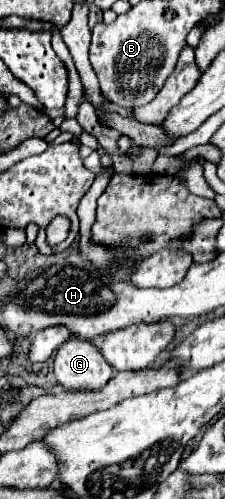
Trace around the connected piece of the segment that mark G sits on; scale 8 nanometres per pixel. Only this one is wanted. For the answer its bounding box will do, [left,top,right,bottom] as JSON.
[53,337,113,389]

